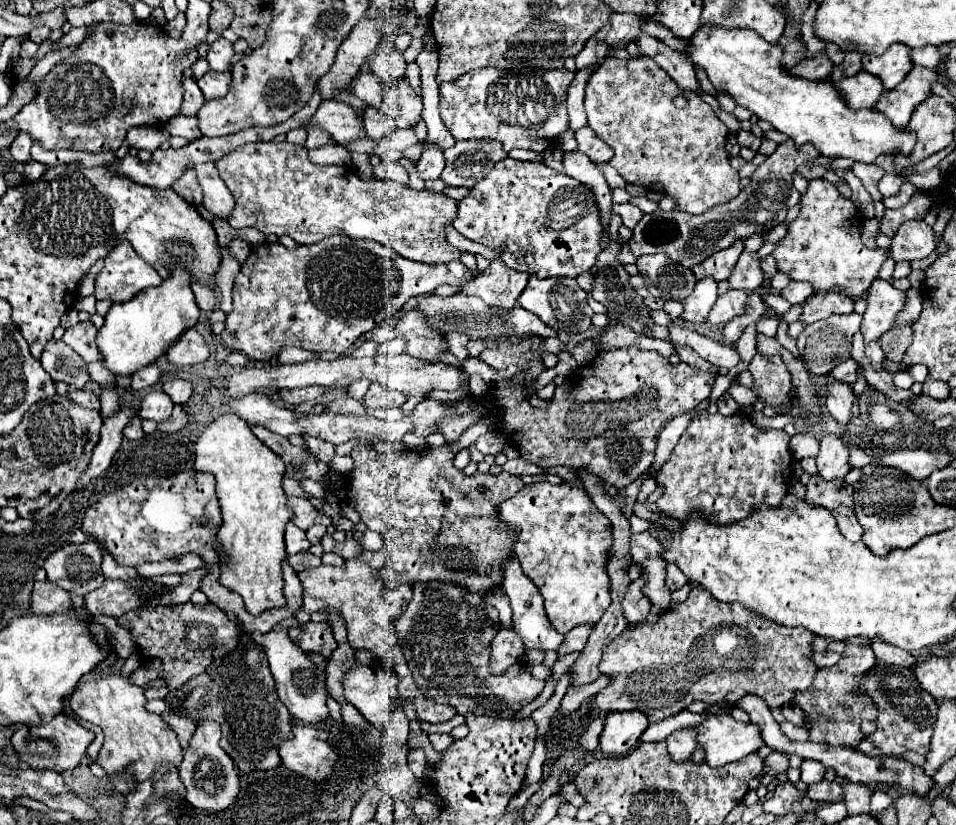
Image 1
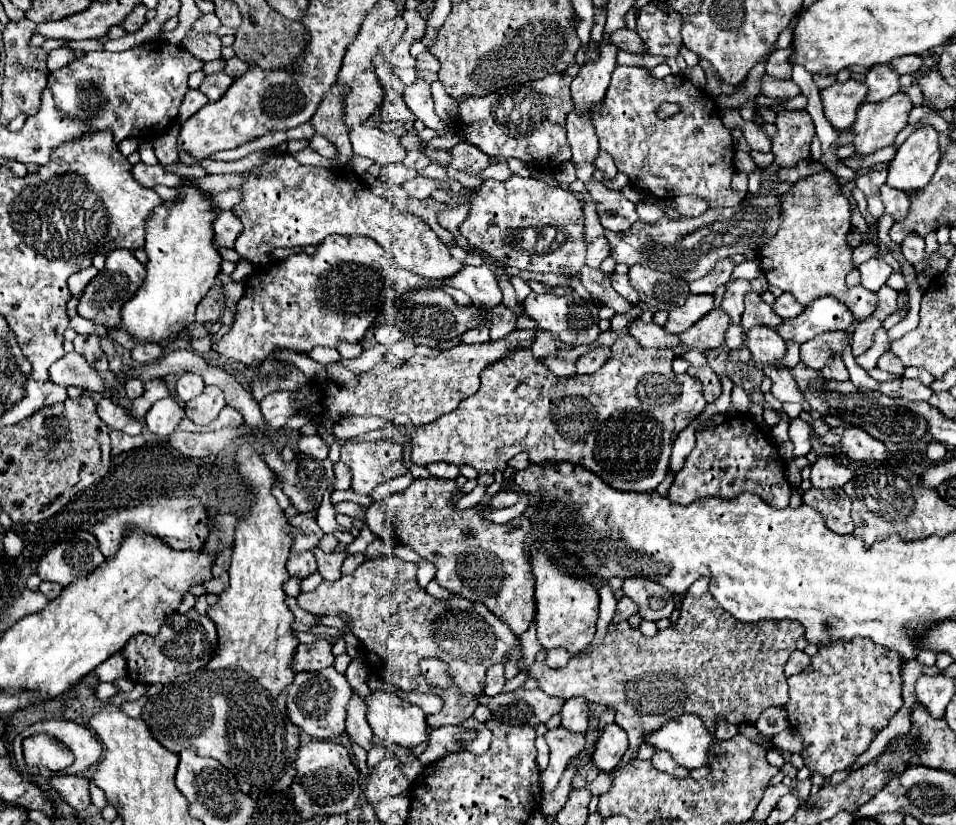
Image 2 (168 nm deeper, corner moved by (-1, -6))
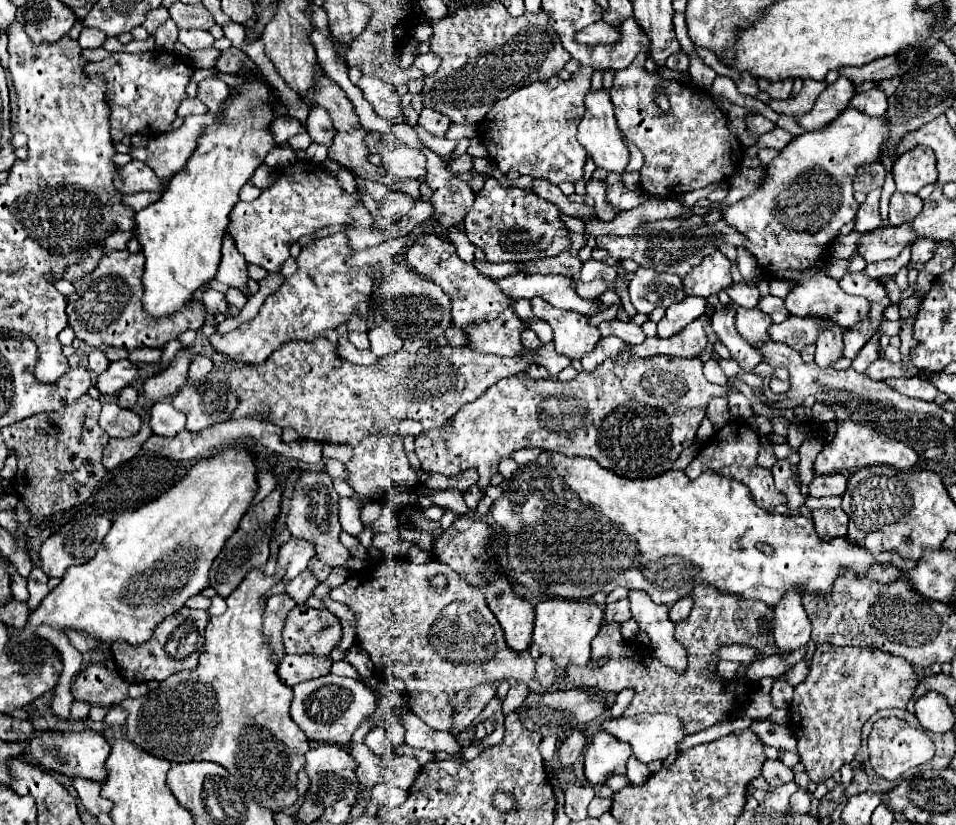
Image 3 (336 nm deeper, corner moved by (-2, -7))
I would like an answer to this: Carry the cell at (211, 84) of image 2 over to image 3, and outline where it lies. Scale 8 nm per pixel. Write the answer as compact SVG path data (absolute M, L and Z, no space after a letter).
M205 79L199 83L199 93L197 97L209 107L209 111L219 111L223 107L223 103L229 99L231 89L227 83L223 83L221 79Z

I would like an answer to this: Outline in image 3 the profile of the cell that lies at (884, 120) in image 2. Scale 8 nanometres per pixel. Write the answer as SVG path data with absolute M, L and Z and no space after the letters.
M847 107L839 119L819 131L807 131L781 151L771 165L761 189L723 209L723 219L747 235L745 249L757 259L761 269L775 279L787 279L793 285L785 297L791 315L823 315L851 329L863 321L869 303L841 291L839 281L825 273L825 259L839 229L857 215L853 199L855 171L865 163L879 161L879 147L887 137L887 119L869 117L859 109Z

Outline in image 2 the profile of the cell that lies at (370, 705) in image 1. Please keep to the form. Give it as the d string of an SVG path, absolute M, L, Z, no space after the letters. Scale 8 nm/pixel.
M374 692L368 700L366 720L374 736L400 744L404 748L416 748L430 740L426 716L420 706L404 702L390 692Z

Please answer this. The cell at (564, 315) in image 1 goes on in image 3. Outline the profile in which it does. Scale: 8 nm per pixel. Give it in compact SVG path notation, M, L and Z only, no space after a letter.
M539 297L531 299L531 307L539 319L551 325L555 349L559 351L559 355L565 355L569 359L581 359L601 339L599 329L589 325L587 315L551 307Z

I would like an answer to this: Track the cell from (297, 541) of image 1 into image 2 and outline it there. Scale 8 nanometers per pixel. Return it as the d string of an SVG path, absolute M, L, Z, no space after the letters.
M312 552L310 554L290 554L286 568L288 568L290 578L296 578L296 580L304 580L318 570L316 558Z

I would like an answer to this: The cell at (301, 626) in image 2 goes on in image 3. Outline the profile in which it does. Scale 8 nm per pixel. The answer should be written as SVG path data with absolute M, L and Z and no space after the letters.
M293 607L282 630L286 654L329 655L341 637L339 619L327 609Z

